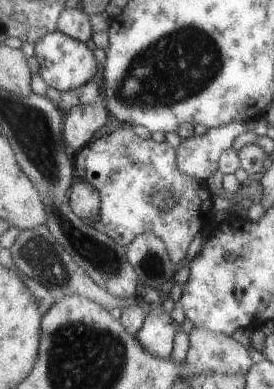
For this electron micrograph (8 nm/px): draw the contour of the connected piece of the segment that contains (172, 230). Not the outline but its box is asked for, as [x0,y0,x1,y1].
[75,125,215,264]

